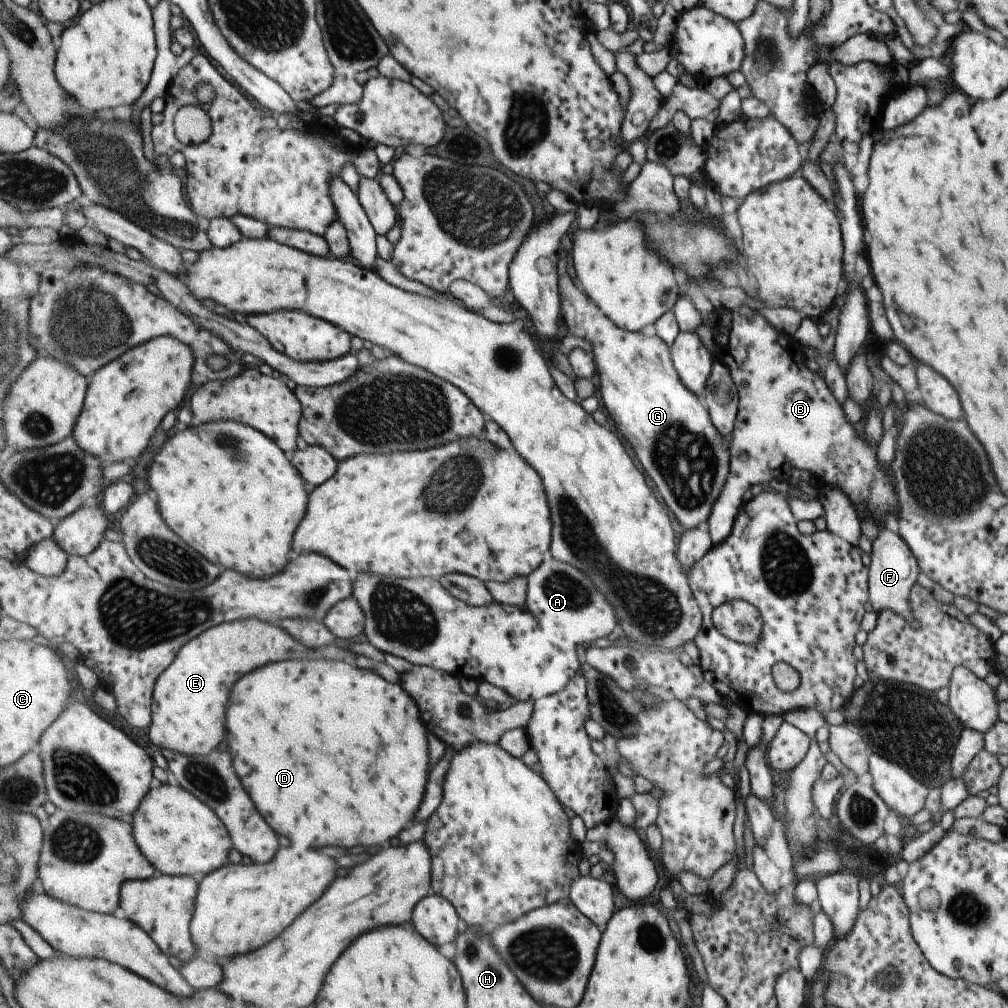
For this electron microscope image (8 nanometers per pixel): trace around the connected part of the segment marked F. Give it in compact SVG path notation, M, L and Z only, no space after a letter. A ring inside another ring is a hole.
M883 529L879 535L869 544L869 565L868 565L868 600L871 608L876 613L881 610L893 610L893 614L899 615L904 621L911 625L914 622L907 604L909 588L915 583L919 572L915 559L910 550L906 547L905 541L894 529Z

